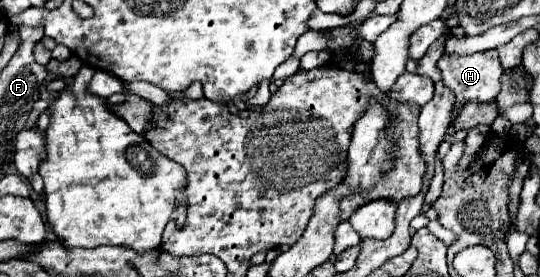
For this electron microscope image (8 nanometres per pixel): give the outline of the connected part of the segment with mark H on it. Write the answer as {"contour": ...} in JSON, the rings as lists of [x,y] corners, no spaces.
{"contour":[[[483,51],[483,53],[473,53],[473,55],[443,55],[437,63],[437,67],[443,73],[443,83],[445,87],[449,87],[455,97],[457,97],[457,109],[455,109],[455,117],[461,111],[463,103],[469,99],[477,99],[481,103],[491,103],[495,101],[499,89],[501,89],[501,65],[499,65],[499,57],[497,51]]]}

